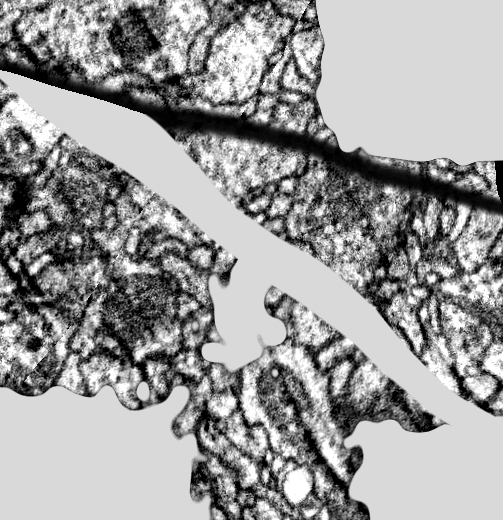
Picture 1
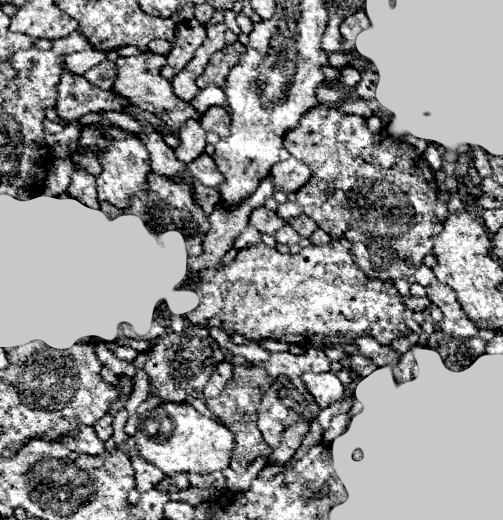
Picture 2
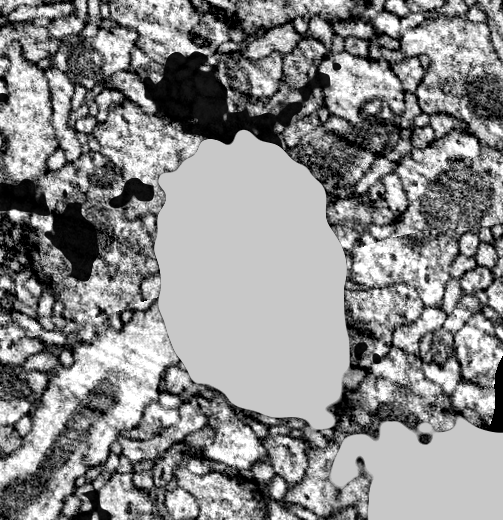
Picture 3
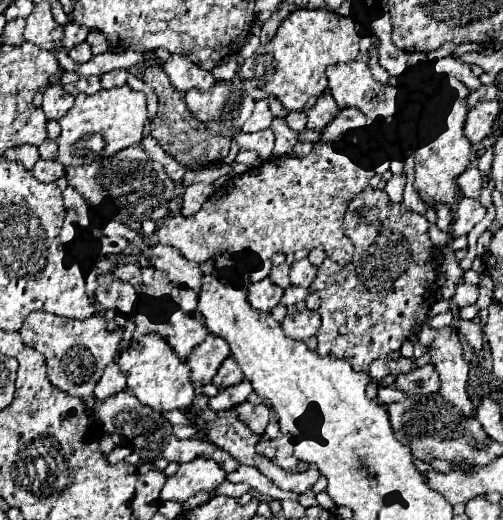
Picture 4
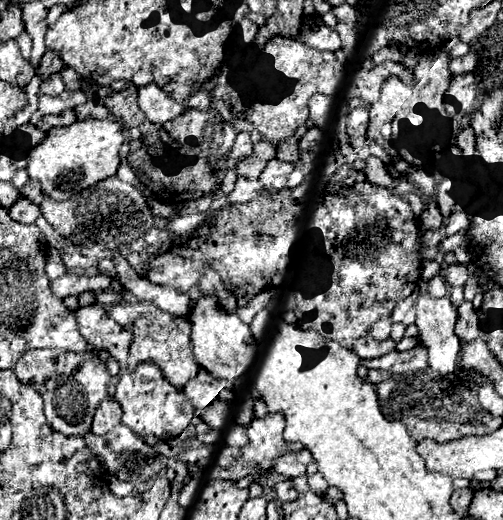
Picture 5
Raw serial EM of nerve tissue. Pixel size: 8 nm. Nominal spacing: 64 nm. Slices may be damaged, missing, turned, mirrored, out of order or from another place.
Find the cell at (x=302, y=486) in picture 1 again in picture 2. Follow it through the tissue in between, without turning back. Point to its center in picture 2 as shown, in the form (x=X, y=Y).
(x=264, y=5)

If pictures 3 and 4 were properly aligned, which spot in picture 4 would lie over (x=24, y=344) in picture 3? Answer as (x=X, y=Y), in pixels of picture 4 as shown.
(x=411, y=377)

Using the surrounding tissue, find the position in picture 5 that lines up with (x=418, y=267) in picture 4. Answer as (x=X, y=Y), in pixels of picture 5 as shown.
(x=403, y=245)

